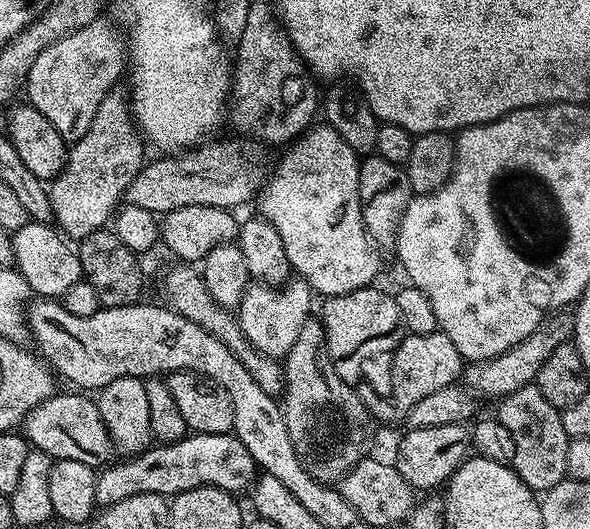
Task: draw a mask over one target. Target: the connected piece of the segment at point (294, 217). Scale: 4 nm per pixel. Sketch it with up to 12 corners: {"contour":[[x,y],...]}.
{"contour":[[306,129],[259,194],[290,270],[325,299],[370,288],[357,150]]}

